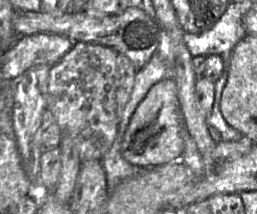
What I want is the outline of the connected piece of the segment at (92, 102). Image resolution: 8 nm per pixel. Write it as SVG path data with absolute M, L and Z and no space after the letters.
M82 41L73 42L70 50L50 67L45 96L46 109L53 114L62 134L69 134L77 148L80 162L101 159L111 146L124 107L129 100L136 69L132 62L113 48Z

